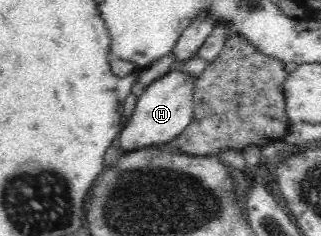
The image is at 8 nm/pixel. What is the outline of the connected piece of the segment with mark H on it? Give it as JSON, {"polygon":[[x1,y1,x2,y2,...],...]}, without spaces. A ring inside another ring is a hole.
{"polygon":[[181,69,169,70,138,93,134,112,118,135,120,149,130,152,137,148,169,143,183,133,194,116,193,89,197,78]]}

